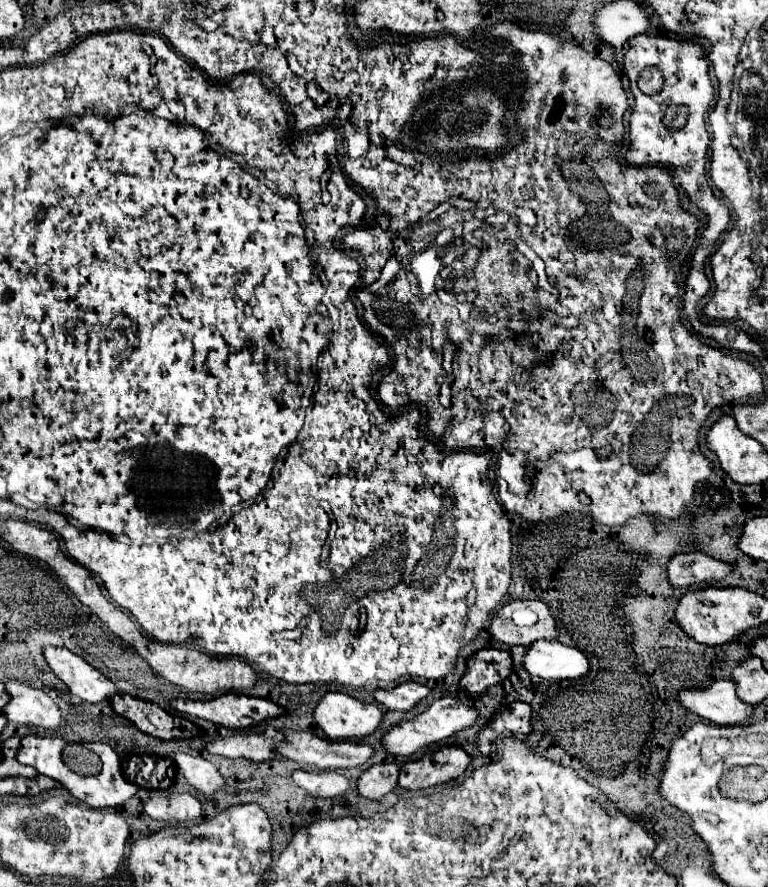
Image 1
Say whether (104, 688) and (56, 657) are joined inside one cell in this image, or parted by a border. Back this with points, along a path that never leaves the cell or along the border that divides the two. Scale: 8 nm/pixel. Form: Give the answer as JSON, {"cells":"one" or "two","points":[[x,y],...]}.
{"cells":"one","points":[[102,688],[79,668]]}

